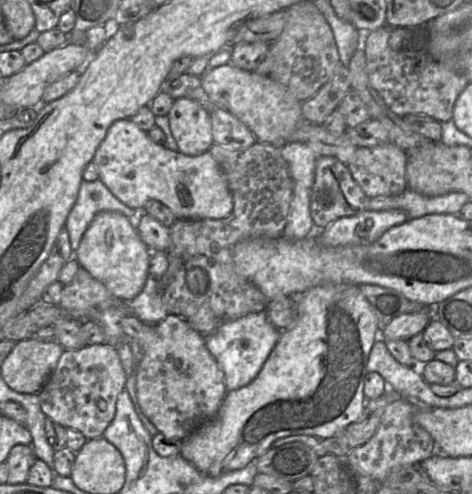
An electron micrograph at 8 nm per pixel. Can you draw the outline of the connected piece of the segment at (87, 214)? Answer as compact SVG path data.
M83 180L77 200L72 207L64 228L69 233L71 248L77 250L80 241L94 217L103 211L114 211L128 217L137 228L137 217L142 211L126 206L118 200L100 180Z

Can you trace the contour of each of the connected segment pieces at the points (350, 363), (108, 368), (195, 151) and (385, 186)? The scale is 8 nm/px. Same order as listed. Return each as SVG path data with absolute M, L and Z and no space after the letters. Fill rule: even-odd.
M325 283L310 288L297 296L296 302L297 318L295 323L281 331L279 340L272 349L257 377L248 385L227 392L217 414L212 419L201 424L183 441L180 456L195 466L201 473L210 477L218 477L226 472L244 468L249 462L264 454L274 441L287 436L310 435L319 439L333 437L344 430L349 424L357 421L362 415L364 404L367 401L363 392L364 378L367 373L366 365L371 348L379 337L377 318L370 303L361 293L358 285L340 285L333 283Z
M95 344L65 350L38 392L41 409L46 417L78 430L87 440L99 438L115 417L117 399L127 379L115 346Z
M178 98L167 114L181 153L198 156L214 144L210 114L195 99Z
M393 143L357 147L347 167L369 197L396 196L407 188L407 153Z

